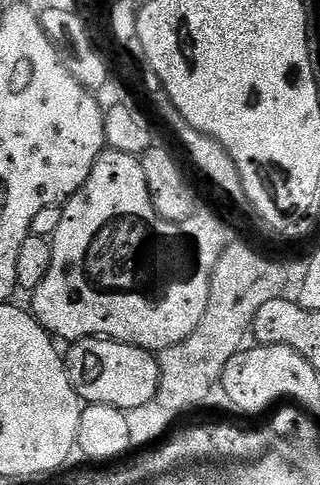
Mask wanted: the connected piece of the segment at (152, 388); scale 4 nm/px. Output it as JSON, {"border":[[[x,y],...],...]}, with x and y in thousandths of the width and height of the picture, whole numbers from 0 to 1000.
{"border":[[[319,693],[238,697],[213,713],[222,715],[203,722],[209,765],[228,800],[263,831],[363,837],[369,845],[406,849],[441,841],[441,833],[459,833],[488,814],[497,742],[475,724]]]}

